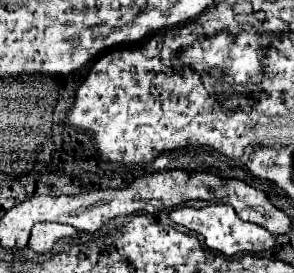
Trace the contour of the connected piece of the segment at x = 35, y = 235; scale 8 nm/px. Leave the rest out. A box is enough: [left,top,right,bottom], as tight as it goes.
[30,222,76,254]

